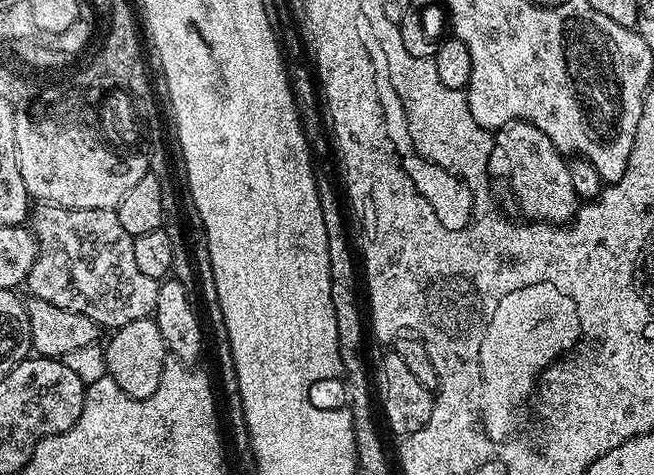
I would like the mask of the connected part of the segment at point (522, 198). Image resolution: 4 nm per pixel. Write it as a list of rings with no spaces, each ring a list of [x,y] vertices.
[[[515,120],[495,129],[488,171],[493,177],[505,176],[508,179],[529,221],[564,226],[576,215],[578,197],[574,182],[570,182],[568,160],[563,152],[557,150],[554,142],[550,142],[550,138],[538,130],[538,126],[525,120]]]

